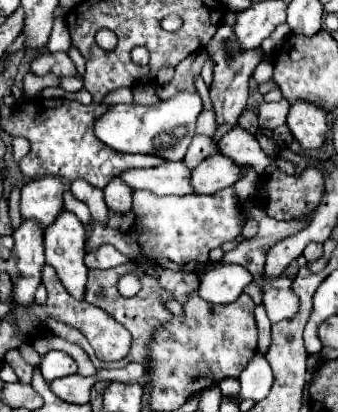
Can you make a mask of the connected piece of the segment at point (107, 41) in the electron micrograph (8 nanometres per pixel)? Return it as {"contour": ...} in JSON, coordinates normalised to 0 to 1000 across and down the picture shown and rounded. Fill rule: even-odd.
{"contour":[[[299,70],[281,87],[284,104],[317,124],[334,121],[346,109],[346,87],[334,75],[320,70]]]}

